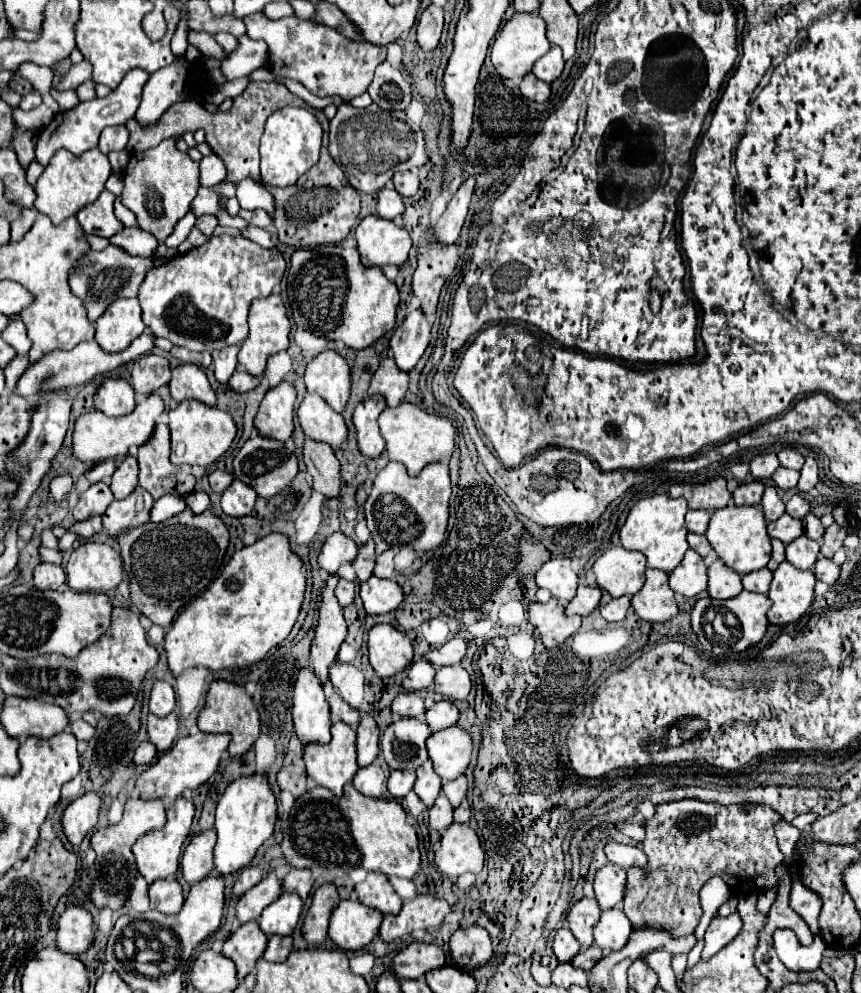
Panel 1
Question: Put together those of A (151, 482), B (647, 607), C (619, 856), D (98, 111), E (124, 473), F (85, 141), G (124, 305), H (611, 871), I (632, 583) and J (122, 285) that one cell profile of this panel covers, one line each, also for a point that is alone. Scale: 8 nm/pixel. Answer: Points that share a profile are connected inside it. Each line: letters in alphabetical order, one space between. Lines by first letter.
A
B
C
D F
E
G
H
I
J

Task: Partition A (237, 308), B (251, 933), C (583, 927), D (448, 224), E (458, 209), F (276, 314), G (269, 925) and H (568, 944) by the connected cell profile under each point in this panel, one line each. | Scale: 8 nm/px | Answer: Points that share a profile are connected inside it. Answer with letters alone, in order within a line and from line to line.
A
B
C
D E
F
G
H

